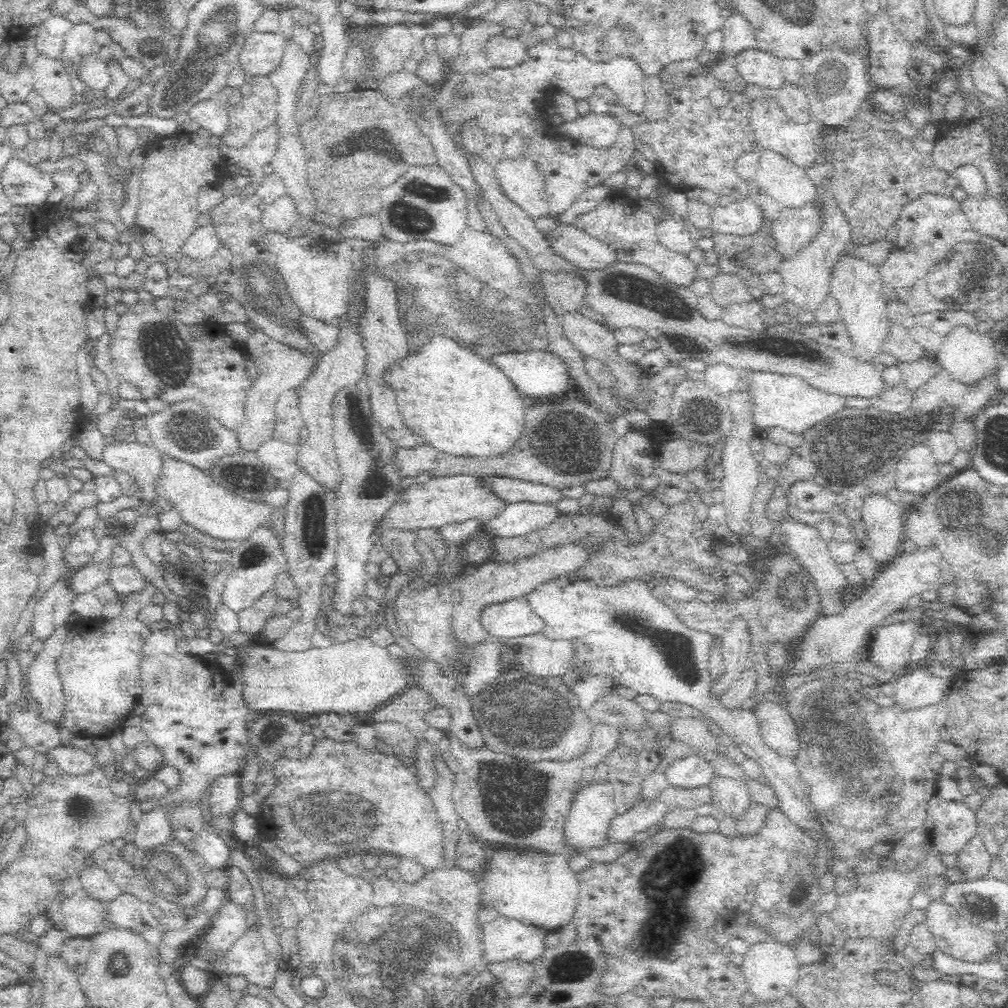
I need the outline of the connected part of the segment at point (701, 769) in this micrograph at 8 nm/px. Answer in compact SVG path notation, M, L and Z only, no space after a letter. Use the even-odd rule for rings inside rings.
M684 758L664 769L670 784L682 788L696 788L710 784L716 778L716 770L702 758Z

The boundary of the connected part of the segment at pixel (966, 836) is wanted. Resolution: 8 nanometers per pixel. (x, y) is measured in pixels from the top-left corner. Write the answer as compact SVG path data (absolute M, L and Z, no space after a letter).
M939 775L935 786L934 796L927 806L927 819L923 827L927 834L933 837L936 850L939 854L958 853L976 836L978 836L978 822L975 812L971 811L963 802L964 797L958 790L958 784L954 778Z

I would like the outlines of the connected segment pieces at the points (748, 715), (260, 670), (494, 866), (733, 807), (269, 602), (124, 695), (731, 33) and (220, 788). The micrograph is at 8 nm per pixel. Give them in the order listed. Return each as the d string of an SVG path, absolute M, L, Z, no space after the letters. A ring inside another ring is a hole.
M565 573L556 579L551 579L546 582L546 584L542 584L538 590L534 590L534 592L530 592L530 594L526 594L526 596L530 596L530 602L534 602L534 610L538 610L538 614L540 614L540 618L544 620L544 628L542 628L542 632L544 634L548 634L550 638L568 638L568 640L572 640L574 642L574 646L576 646L576 658L574 656L574 660L580 664L580 662L586 661L586 664L590 664L588 666L588 670L592 670L594 674L602 674L602 672L614 672L616 668L618 668L617 674L617 682L620 688L624 686L632 686L632 688L636 688L640 694L648 694L648 696L654 696L656 700L660 700L660 702L680 702L680 704L688 704L688 706L692 706L694 710L698 710L702 716L706 716L706 718L710 718L720 730L722 730L722 734L726 734L726 736L730 736L732 740L734 740L734 744L742 750L742 754L746 754L750 760L754 760L754 762L758 762L762 768L764 768L764 776L766 776L766 780L768 780L768 784L776 790L776 794L778 794L778 798L780 798L780 802L782 802L782 812L794 822L794 824L798 824L798 826L802 826L802 828L812 828L816 822L812 822L812 820L808 820L810 818L810 810L808 810L808 802L806 802L806 798L802 798L802 790L798 788L800 786L800 782L798 782L798 777L796 777L796 768L794 768L794 760L786 757L782 757L774 751L770 750L766 743L762 740L760 732L758 732L758 720L756 720L756 716L754 716L754 712L748 712L748 710L736 710L736 708L726 708L724 704L720 704L719 695L713 691L712 679L714 678L714 674L710 669L710 654L711 644L713 636L705 634L703 631L697 632L694 629L687 628L678 617L674 614L672 609L668 608L668 605L664 604L664 602L658 598L657 592L654 592L656 588L651 584L646 584L646 581L640 578L628 578L626 581L618 582L618 585L600 585L594 581L592 578L588 578L584 575L578 574L570 574Z
M224 635L222 643L224 646L234 648L236 650L237 660L240 663L239 677L242 684L241 689L244 690L244 701L248 704L251 712L266 714L269 712L282 713L292 712L292 714L306 714L306 712L318 712L318 714L368 714L368 712L376 712L378 708L382 708L386 702L390 702L394 696L402 694L404 690L408 690L410 682L412 682L412 674L408 670L408 664L404 662L404 658L390 654L386 647L374 646L370 644L368 638L358 638L352 642L344 642L344 644L332 644L330 648L312 648L306 652L278 652L272 648L264 648L264 646L252 646L246 644L236 644L230 641L230 636ZM298 694L300 694L300 702L304 700L304 710L290 710L296 708L298 702Z
M494 848L484 872L484 898L494 904L502 916L522 920L526 924L556 928L571 921L579 899L579 880L562 856L546 852L520 852Z
M716 778L710 786L714 788L714 802L722 812L732 814L738 820L740 814L744 814L748 810L748 806L750 806L748 790L740 780Z
M263 592L263 596L249 608L237 613L238 634L244 634L247 638L254 637L269 618L274 615L274 610L278 605L275 595Z
M148 586L142 594L128 595L123 601L122 611L112 618L108 625L108 632L112 638L106 638L106 626L103 619L86 619L80 617L75 623L69 624L70 632L62 650L62 656L56 660L56 672L62 682L62 694L66 698L66 722L64 727L74 736L106 737L117 734L112 730L118 730L120 722L124 722L134 704L136 696L142 692L136 682L140 678L139 664L142 660L142 644L144 638L151 632L151 626L139 620L139 612L148 604L151 604L153 595L157 590ZM126 648L128 648L128 660L126 660ZM128 674L128 678L126 678Z
M732 11L721 31L723 46L719 58L732 62L737 54L754 49L754 29L742 15Z
M232 773L215 778L210 785L212 794L209 795L209 808L212 808L214 814L228 814L241 804L238 774Z

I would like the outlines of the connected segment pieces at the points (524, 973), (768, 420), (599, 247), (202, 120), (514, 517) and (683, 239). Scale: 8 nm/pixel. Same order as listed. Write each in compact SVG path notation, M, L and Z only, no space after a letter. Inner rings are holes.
M520 960L487 964L487 968L500 979L512 997L528 994L536 974L533 963L520 962Z
M758 372L758 374L752 374L750 388L754 390L754 400L756 400L754 420L756 420L758 428L762 428L762 430L784 428L786 432L802 434L846 408L846 398L820 392L820 390L812 388L808 382L804 382L800 378L792 378L792 376L784 378L778 374Z
M558 224L547 237L560 258L576 269L606 270L620 263L613 246L585 234L574 226Z
M217 98L198 102L190 108L187 117L196 121L205 134L213 136L224 134L230 124L227 105L222 105Z
M520 503L508 506L500 518L491 520L488 525L493 537L517 537L547 527L554 522L558 513L554 505Z
M663 217L657 221L655 230L657 238L668 250L688 255L689 252L698 248L697 240L692 238L690 230L682 220Z

